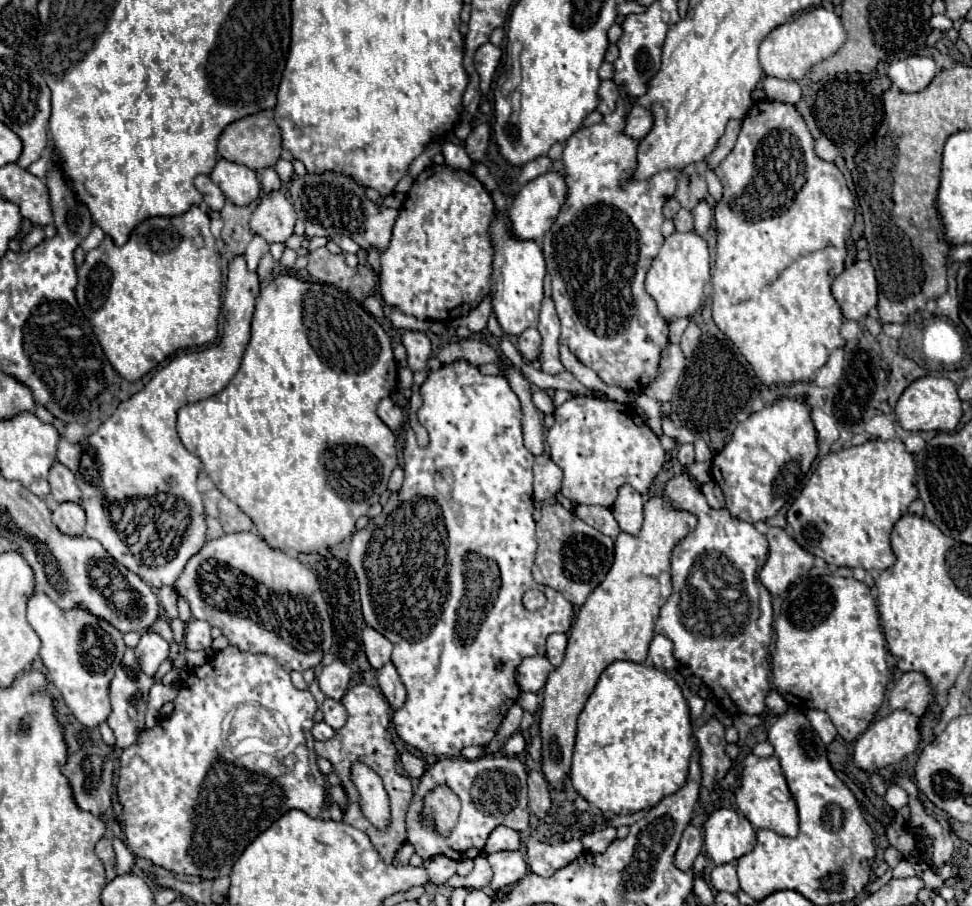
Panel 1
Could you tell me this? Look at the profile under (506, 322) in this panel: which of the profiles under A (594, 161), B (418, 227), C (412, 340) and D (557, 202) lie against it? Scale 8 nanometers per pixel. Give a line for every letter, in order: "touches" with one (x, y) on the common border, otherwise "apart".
A: touches (543, 256)
B: touches (492, 255)
C: apart
D: touches (515, 236)

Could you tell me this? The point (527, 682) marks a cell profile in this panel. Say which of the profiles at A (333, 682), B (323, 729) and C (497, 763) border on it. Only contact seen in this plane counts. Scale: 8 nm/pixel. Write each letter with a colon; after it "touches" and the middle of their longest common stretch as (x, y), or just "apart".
A: apart
B: apart
C: apart

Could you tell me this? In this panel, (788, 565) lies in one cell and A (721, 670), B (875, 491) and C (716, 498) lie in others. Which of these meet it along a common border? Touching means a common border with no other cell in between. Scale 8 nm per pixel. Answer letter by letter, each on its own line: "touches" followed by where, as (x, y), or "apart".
A: touches (764, 564)
B: touches (800, 545)
C: apart

